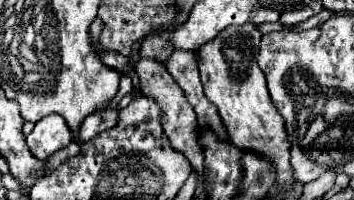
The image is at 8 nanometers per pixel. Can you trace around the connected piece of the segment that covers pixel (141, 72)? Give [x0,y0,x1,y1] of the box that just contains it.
[133,58,203,170]

